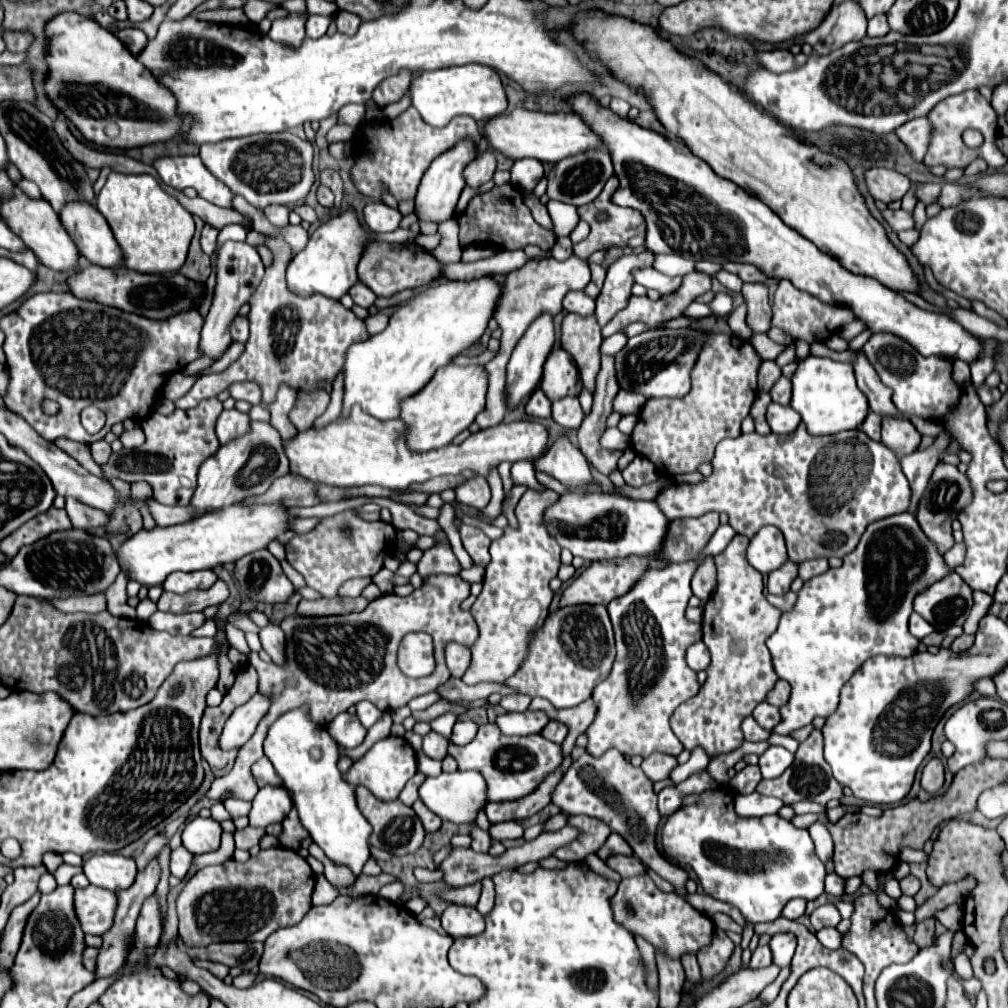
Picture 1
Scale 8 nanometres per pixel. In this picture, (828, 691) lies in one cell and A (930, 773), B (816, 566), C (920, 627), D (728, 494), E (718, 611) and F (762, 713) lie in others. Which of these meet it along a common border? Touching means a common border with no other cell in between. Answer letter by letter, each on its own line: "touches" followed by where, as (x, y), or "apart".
A: apart
B: touches (817, 575)
C: touches (908, 628)
D: touches (871, 523)
E: touches (768, 647)
F: touches (779, 721)

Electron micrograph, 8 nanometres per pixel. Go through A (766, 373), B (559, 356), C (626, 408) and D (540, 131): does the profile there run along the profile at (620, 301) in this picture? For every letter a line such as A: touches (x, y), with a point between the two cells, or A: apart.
A: apart
B: apart
C: apart
D: apart

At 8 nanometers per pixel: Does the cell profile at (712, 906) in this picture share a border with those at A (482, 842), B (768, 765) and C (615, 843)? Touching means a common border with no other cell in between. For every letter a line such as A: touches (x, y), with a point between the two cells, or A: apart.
A: apart
B: apart
C: apart

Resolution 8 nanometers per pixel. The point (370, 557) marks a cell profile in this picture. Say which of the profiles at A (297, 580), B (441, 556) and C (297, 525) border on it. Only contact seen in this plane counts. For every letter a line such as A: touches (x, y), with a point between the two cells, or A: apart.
A: touches (297, 571)
B: apart
C: touches (311, 529)

